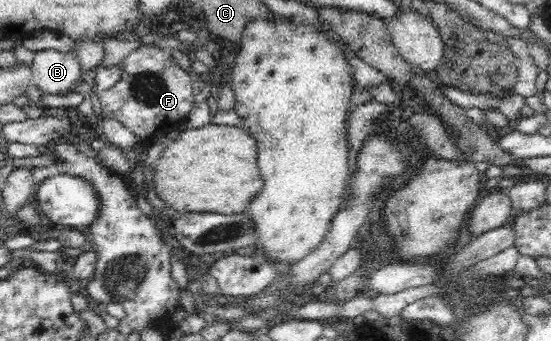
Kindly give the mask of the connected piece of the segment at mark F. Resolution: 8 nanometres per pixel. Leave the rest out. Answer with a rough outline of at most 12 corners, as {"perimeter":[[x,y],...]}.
{"perimeter":[[145,45],[99,95],[147,146],[196,107],[189,73]]}

